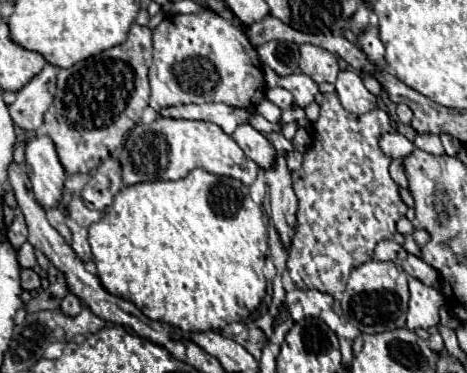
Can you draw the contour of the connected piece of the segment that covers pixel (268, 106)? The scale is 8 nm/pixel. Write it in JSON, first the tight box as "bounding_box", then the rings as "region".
{"bounding_box":[256,97,280,125],"region":[[[266,97],[262,99],[260,105],[256,105],[256,111],[258,111],[262,117],[266,117],[270,123],[274,123],[274,125],[280,121],[280,109],[278,109],[272,101],[268,101]]]}

